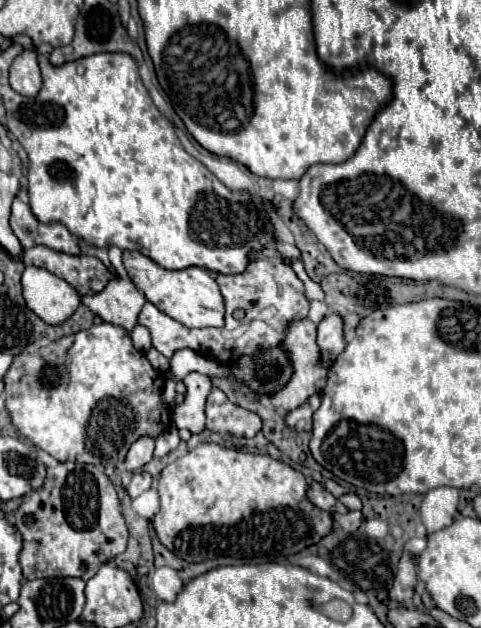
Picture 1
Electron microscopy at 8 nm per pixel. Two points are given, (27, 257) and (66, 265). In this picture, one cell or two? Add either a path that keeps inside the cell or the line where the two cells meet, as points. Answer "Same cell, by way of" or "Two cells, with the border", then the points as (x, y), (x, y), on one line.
Same cell, by way of (37, 255)

